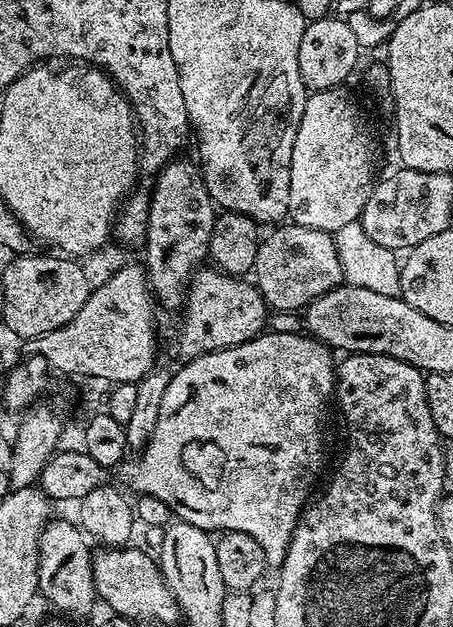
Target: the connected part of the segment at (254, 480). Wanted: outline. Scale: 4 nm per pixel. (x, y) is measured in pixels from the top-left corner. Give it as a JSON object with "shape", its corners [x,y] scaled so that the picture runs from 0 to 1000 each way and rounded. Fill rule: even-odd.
{"shape":[[[585,528],[532,550],[506,557],[475,557],[470,563],[448,563],[444,569],[422,571],[406,579],[415,582],[380,595],[375,611],[366,617],[366,630],[358,636],[358,649],[349,649],[349,681],[340,681],[333,700],[318,716],[307,719],[298,730],[302,735],[294,742],[272,743],[276,770],[294,780],[294,788],[320,786],[340,789],[340,796],[358,796],[358,802],[375,809],[382,821],[428,841],[552,853],[570,866],[570,872],[578,872],[585,903],[625,901],[653,836],[662,833],[662,821],[691,791],[689,772],[706,754],[706,721],[715,716],[715,691],[706,686],[706,663],[715,659],[715,640],[731,641],[742,625],[742,582],[733,569],[737,569],[735,558],[687,534],[673,534],[662,528],[645,533]]]}

